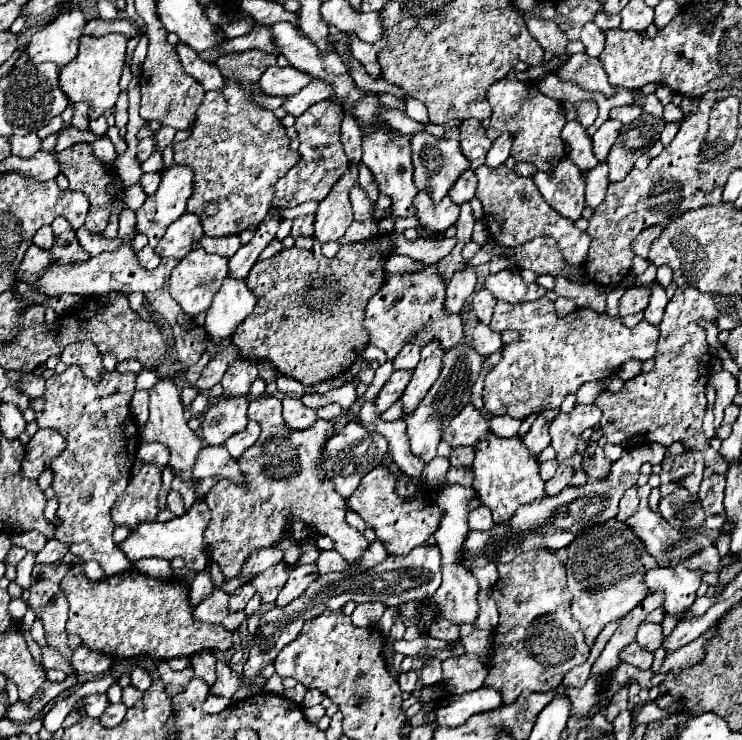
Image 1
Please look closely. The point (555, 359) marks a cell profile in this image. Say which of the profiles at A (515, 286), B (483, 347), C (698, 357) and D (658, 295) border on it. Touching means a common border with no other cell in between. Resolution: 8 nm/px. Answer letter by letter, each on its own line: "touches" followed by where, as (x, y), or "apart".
A: touches (520, 301)
B: touches (494, 329)
C: touches (657, 342)
D: touches (650, 323)

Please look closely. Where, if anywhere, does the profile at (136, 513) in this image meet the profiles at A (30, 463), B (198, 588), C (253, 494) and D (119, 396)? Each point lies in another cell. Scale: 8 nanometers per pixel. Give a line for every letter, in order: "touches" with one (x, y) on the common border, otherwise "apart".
A: apart
B: apart
C: apart
D: touches (115, 501)

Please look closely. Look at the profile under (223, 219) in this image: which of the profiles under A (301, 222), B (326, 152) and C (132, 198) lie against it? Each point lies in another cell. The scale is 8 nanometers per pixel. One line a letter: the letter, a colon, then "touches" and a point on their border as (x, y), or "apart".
A: apart
B: touches (282, 177)
C: apart

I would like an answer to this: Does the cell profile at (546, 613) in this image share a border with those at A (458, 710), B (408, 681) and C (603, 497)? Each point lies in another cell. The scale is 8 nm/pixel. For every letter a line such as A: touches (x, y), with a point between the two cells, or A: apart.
A: touches (497, 691)
B: apart
C: touches (518, 555)

